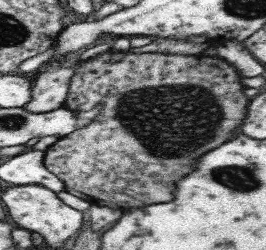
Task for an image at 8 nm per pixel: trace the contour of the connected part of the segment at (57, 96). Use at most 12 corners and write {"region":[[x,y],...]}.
{"region":[[60,65],[38,73],[30,100],[22,106],[36,114],[58,109],[76,66]]}

